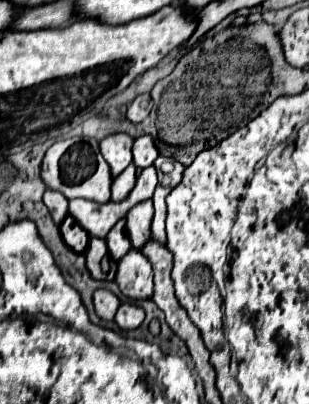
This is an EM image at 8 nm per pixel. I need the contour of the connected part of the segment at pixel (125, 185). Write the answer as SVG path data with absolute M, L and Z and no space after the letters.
M130 165L118 175L118 179L114 179L110 201L116 201L116 203L124 201L128 197L128 193L134 189L134 183L136 183L136 169L134 169L134 165Z

